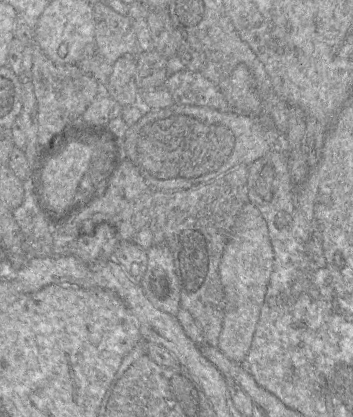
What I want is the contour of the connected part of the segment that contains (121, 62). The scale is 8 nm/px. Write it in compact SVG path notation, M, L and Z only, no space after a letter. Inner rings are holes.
M136 56L120 57L106 85L110 96L122 107L138 104L140 91L136 84Z

